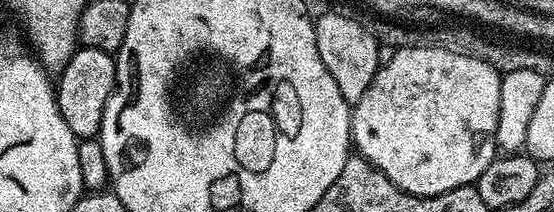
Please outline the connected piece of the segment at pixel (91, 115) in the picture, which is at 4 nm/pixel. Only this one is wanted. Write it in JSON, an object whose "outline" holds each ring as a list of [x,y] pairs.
{"outline":[[[82,46],[70,59],[67,69],[60,72],[58,79],[61,80],[56,80],[55,98],[63,121],[67,121],[67,129],[71,129],[78,140],[92,140],[100,132],[105,106],[117,85],[114,56],[107,51]]]}

